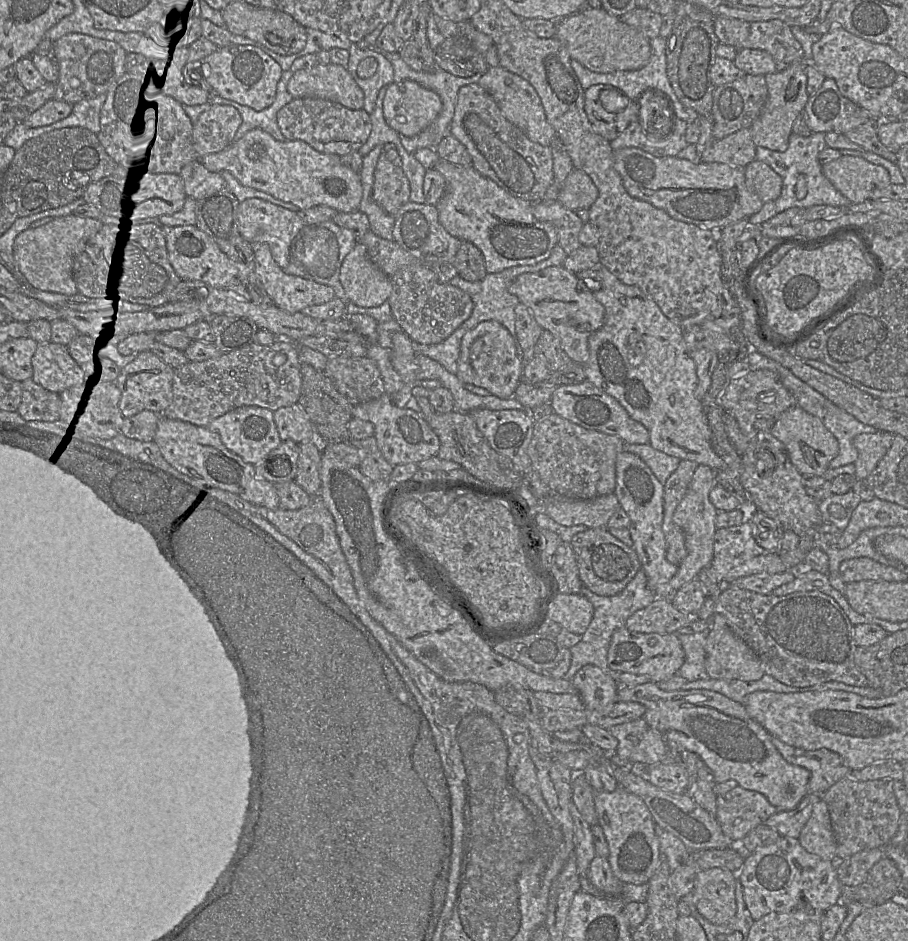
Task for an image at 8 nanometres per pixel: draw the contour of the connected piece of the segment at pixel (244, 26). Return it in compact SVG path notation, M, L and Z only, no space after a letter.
M232 2L221 11L221 15L225 27L233 35L257 41L279 55L289 56L296 54L306 46L306 28L285 12L256 7L246 2Z

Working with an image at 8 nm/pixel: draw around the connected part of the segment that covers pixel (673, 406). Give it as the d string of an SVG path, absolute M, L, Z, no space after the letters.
M602 264L592 269L600 274L601 288L593 293L605 309L605 320L588 339L590 357L583 365L586 380L615 398L633 420L649 431L649 444L654 449L681 460L709 466L713 470L720 469L722 460L711 447L711 430L702 401L694 395L697 387L696 364L687 350L683 329L668 319L639 287L624 284Z

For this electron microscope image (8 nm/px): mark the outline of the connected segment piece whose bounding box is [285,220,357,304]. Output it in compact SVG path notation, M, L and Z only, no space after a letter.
M333 220L304 225L290 247L289 264L285 268L287 273L300 276L315 282L331 286L336 297L347 304L350 300L340 282L340 269L346 255L357 244L354 235L348 229L343 229Z

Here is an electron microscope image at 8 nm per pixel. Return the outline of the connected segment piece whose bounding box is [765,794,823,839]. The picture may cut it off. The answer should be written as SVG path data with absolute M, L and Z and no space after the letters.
M807 794L795 809L779 811L770 816L765 824L776 830L782 837L798 839L812 814L814 805L822 797L823 794Z

